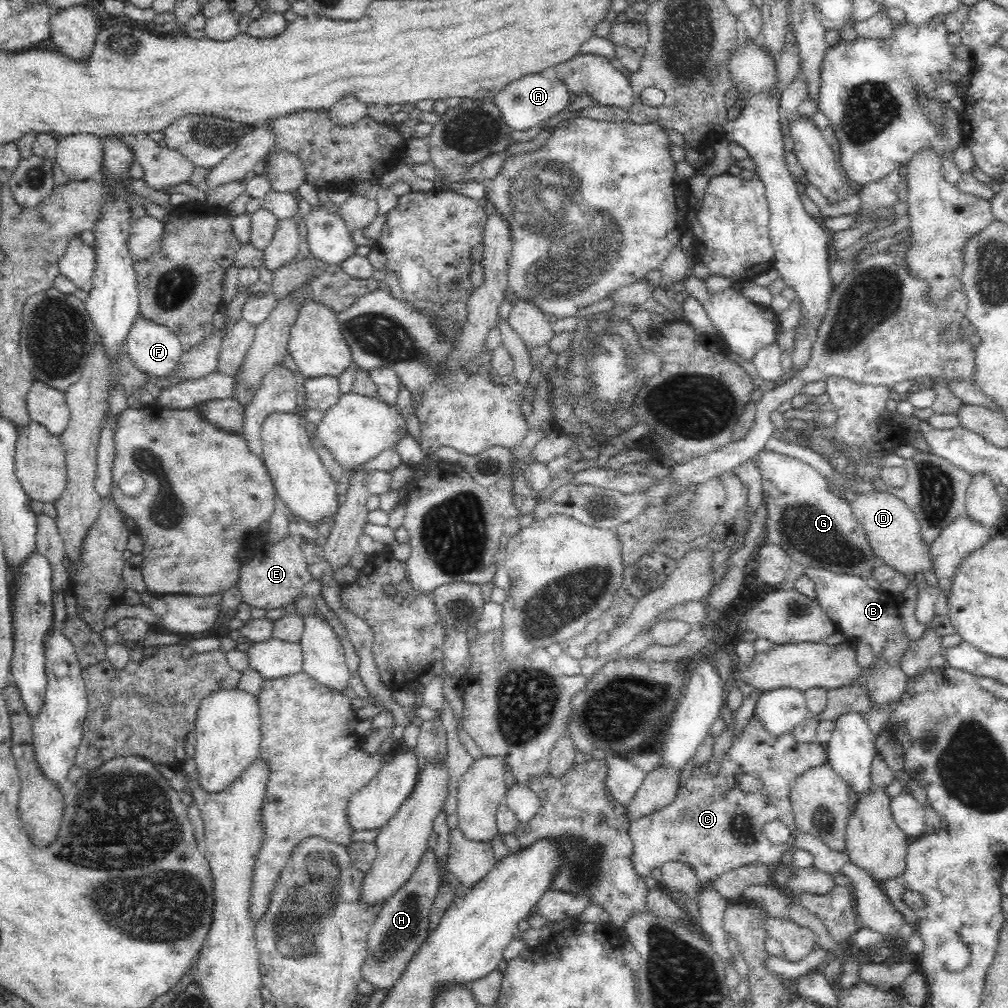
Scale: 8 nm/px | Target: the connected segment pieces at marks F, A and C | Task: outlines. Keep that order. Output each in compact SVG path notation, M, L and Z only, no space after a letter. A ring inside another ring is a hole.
M140 317L132 324L125 347L138 370L159 379L175 375L179 360L186 351L174 332Z
M536 73L509 82L492 99L508 127L514 130L528 130L558 114L568 104L569 94L564 82L551 77L549 73Z
M752 718L744 732L738 740L733 740L728 752L722 757L721 767L718 774L710 775L706 773L706 765L696 767L691 772L691 776L685 784L684 790L680 790L675 800L664 806L664 808L651 812L646 816L631 820L629 835L632 839L632 867L641 877L651 875L654 868L658 868L664 862L678 860L685 862L692 867L699 884L703 886L703 891L699 896L700 928L708 938L707 942L720 955L723 962L730 960L732 955L728 949L727 934L723 929L723 918L729 902L722 896L715 894L714 889L708 885L720 874L727 870L748 866L749 864L781 864L781 858L789 847L807 850L813 856L813 865L820 871L831 874L841 870L849 861L848 853L845 850L832 850L823 840L817 836L800 832L797 829L794 818L794 811L791 806L790 794L793 781L796 776L802 774L808 768L820 766L826 761L826 747L821 743L796 743L792 733L782 734L780 738L771 736L765 728L761 726L756 718ZM742 773L756 773L758 775L758 788L752 793L744 793L737 785L737 776ZM770 820L781 820L790 831L790 838L784 844L772 844L764 832L762 826Z

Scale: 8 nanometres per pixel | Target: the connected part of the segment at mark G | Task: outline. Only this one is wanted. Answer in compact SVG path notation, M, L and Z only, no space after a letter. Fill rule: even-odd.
M766 449L751 460L761 476L762 506L766 511L764 542L782 547L795 566L821 568L836 574L867 578L874 566L883 563L874 554L866 531L852 514L850 503L830 491L819 471L798 458Z

